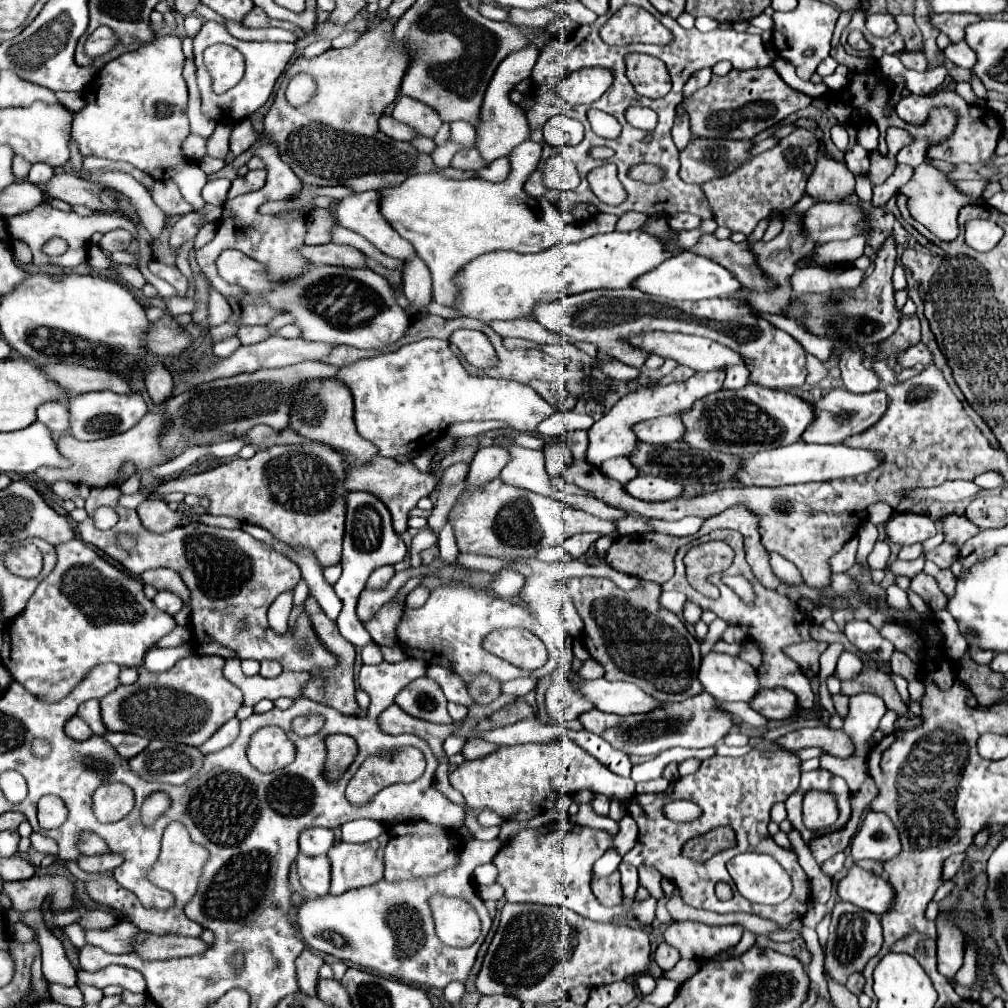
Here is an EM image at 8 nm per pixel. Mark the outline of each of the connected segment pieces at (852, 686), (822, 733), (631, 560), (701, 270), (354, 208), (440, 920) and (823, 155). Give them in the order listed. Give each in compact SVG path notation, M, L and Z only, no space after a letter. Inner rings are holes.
M865 667L865 671L857 679L853 679L849 683L841 683L841 693L847 697L859 695L859 693L875 693L885 701L887 709L893 709L899 715L903 715L907 711L905 703L901 701L899 693L891 681L891 675L881 669Z
M803 727L779 737L777 743L789 751L819 747L837 757L851 757L853 753L853 743L849 743L847 735L843 731L827 729L827 727Z
M643 533L643 535L623 535L617 537L613 541L613 545L607 549L607 553L603 557L599 557L597 553L593 553L587 559L587 565L599 565L605 563L611 569L643 579L643 581L655 581L659 585L667 583L673 577L673 557L677 553L677 549L689 541L693 541L697 537L673 537L673 535L661 535L661 533Z
M679 253L671 259L663 261L657 269L649 271L647 275L641 275L633 281L633 287L639 291L645 291L653 297L665 297L665 299L677 299L677 301L701 301L701 299L713 299L713 297L725 297L733 295L741 289L739 281L717 263L699 257L695 253Z
M365 191L365 193L353 193L337 203L333 203L331 207L331 213L335 217L335 221L341 225L341 227L347 227L359 235L363 235L369 243L373 243L381 253L389 255L389 257L395 257L395 259L411 259L415 255L413 251L413 245L409 241L405 241L401 235L397 235L397 231L393 231L389 227L389 223L381 217L379 213L379 193L377 191Z
M433 897L431 911L437 937L451 947L469 947L481 935L481 921L475 909L463 899Z
M819 141L819 151L821 153L817 157L813 173L807 179L807 193L821 201L835 201L853 195L855 179L849 169L827 155L829 151L825 149L823 141Z

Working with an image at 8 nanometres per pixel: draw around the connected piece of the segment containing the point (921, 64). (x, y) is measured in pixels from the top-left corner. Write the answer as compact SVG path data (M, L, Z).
M903 51L899 55L899 59L903 59L905 69L913 69L913 71L927 71L927 59L923 53L919 51Z

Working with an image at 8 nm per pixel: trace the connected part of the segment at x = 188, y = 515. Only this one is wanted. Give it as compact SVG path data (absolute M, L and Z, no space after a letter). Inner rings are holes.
M147 499L137 507L143 527L151 533L167 533L193 519L191 511L171 511L161 499Z

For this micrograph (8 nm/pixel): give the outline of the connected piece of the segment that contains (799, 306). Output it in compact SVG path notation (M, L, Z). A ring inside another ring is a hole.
M887 239L883 249L877 253L873 273L857 287L857 289L839 289L837 293L821 295L821 293L803 293L791 297L787 305L787 319L799 321L809 333L845 341L851 345L877 345L891 337L899 323L901 313L895 305L895 289L893 289L893 269L895 269L895 241Z

